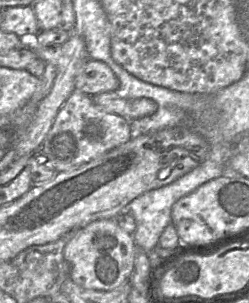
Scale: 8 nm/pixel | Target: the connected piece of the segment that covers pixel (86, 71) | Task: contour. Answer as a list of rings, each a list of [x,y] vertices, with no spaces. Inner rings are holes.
[[[90,59],[76,78],[75,91],[94,96],[117,91],[119,85],[119,79],[106,63]]]

